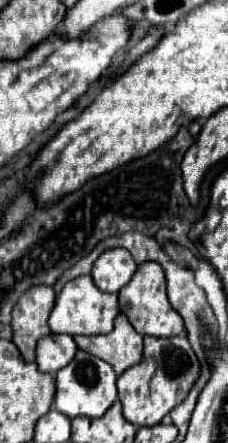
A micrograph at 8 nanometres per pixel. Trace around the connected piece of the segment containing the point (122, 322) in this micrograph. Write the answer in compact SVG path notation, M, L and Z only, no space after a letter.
M126 314L116 318L114 330L104 336L76 336L78 348L108 362L116 374L142 360L142 336L132 328Z

